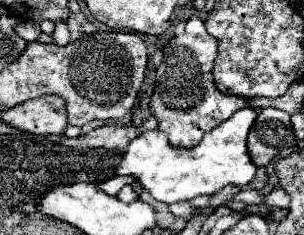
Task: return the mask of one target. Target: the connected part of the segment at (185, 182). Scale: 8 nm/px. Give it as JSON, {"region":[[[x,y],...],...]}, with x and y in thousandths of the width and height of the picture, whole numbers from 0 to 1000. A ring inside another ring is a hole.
{"region":[[[796,460],[770,477],[743,519],[678,562],[658,613],[638,630],[559,621],[546,570],[533,570],[526,553],[474,562],[421,613],[401,689],[375,715],[375,749],[447,757],[467,783],[467,800],[493,817],[507,851],[539,868],[632,851],[664,826],[697,834],[750,783],[803,791],[836,757],[849,723],[829,706],[809,638],[809,579],[842,494],[849,477],[836,460]]]}

